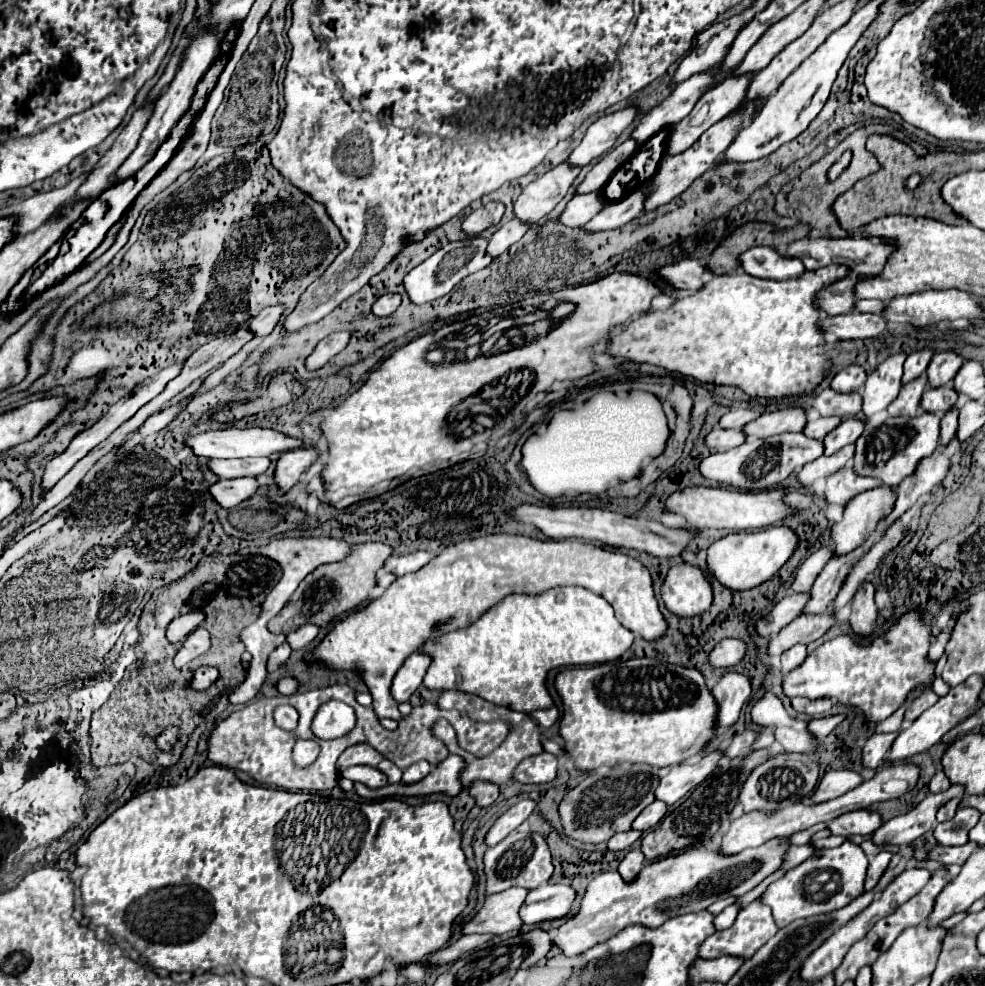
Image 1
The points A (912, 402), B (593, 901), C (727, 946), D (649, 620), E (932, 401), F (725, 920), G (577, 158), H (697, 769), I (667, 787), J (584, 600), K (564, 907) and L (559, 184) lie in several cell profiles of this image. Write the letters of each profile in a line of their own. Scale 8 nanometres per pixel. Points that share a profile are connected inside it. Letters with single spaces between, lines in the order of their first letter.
A
B
C
D
E
F
G
H I
J
K
L

